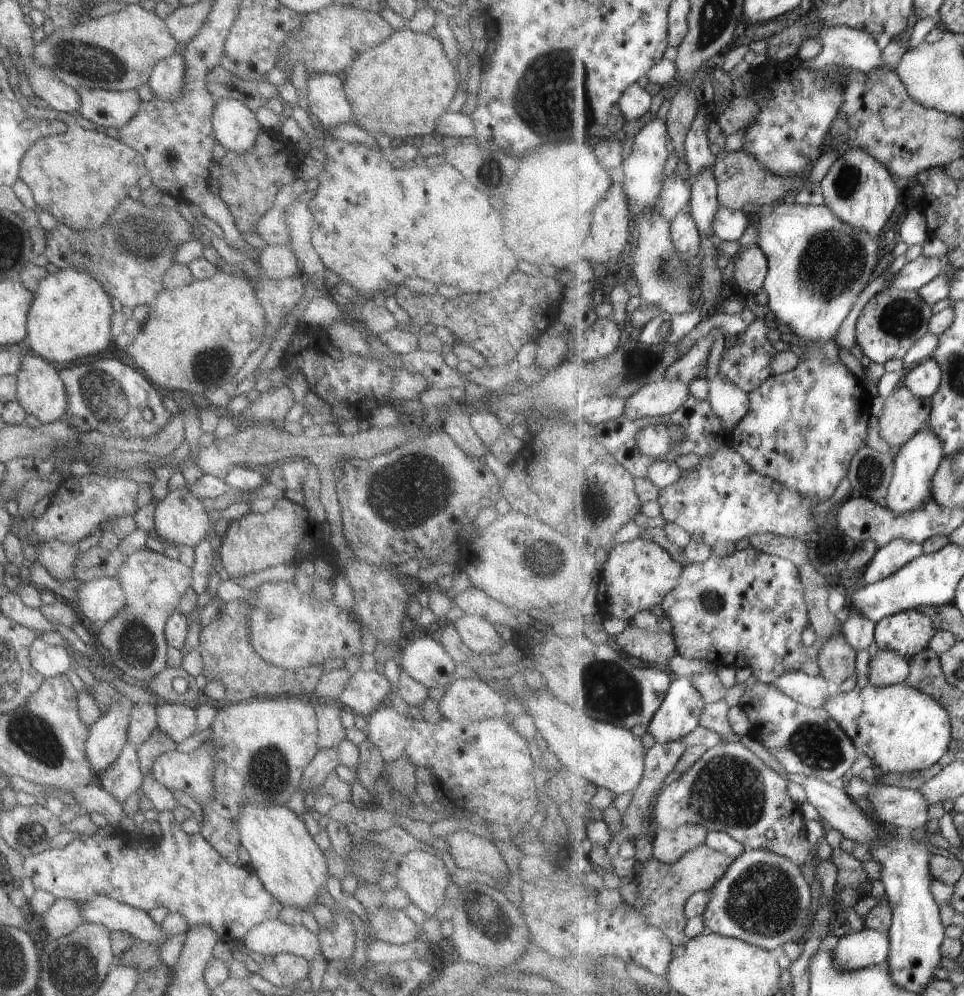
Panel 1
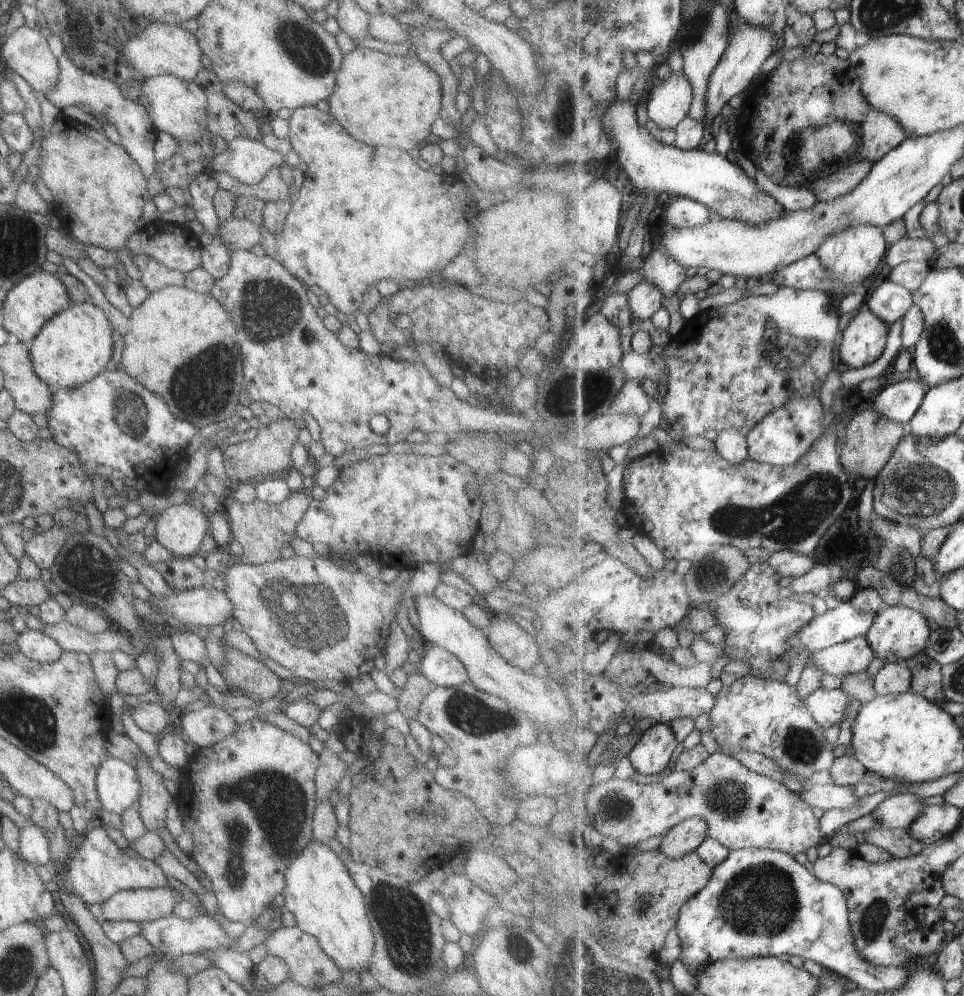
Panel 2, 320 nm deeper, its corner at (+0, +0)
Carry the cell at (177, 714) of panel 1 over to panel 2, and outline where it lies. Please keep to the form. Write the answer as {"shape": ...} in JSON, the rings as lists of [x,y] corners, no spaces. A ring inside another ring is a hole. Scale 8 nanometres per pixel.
{"shape":[[[213,705],[180,715],[177,724],[196,748],[211,746],[223,737],[232,735],[238,725],[229,711]]]}

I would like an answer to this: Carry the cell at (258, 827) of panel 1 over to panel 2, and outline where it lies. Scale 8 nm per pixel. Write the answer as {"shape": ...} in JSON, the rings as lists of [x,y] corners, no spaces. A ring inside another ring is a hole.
{"shape":[[[311,838],[284,870],[283,909],[291,912],[295,926],[315,937],[321,950],[339,970],[368,970],[374,938],[365,901],[353,884],[342,860],[327,845]]]}

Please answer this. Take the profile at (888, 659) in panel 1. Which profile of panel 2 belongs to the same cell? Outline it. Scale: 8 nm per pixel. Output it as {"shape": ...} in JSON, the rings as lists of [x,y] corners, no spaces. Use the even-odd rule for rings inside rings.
{"shape":[[[906,661],[886,663],[875,675],[879,695],[908,693],[912,690],[912,672]]]}

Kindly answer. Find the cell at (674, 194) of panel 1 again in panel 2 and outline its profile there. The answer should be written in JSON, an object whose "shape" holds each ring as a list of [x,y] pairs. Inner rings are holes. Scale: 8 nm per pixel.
{"shape":[[[658,242],[644,260],[643,268],[639,271],[643,278],[664,294],[665,299],[671,299],[687,278],[686,268],[659,249]]]}

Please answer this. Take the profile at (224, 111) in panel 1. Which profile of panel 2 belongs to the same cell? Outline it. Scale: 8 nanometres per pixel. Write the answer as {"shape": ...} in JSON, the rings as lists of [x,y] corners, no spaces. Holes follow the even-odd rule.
{"shape":[[[235,137],[226,142],[223,152],[217,151],[207,166],[215,172],[228,174],[243,185],[254,185],[272,166],[281,168],[284,159],[280,149],[274,151],[267,149],[260,141]]]}

